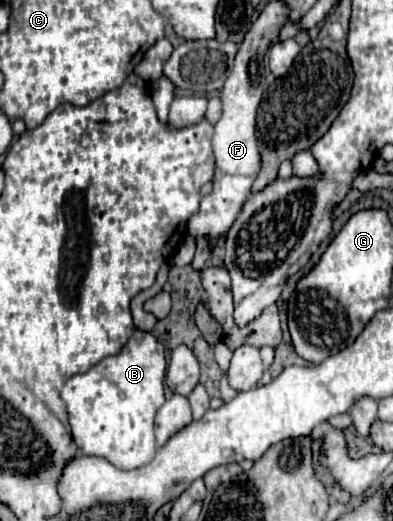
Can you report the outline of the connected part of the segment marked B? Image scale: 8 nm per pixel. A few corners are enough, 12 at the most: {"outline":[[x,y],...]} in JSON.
{"outline":[[136,330],[62,388],[80,454],[156,454],[164,346]]}

